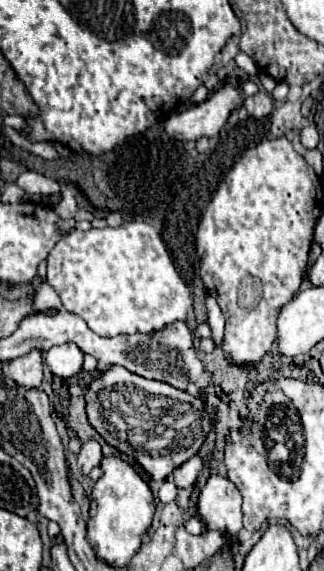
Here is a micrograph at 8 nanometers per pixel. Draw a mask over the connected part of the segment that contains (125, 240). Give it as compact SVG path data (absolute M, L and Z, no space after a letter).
M123 222L117 228L91 228L87 232L73 230L53 246L47 256L47 280L59 294L63 308L79 314L87 326L99 336L135 334L161 330L175 320L187 320L193 308L189 286L177 274L165 242L147 222Z

